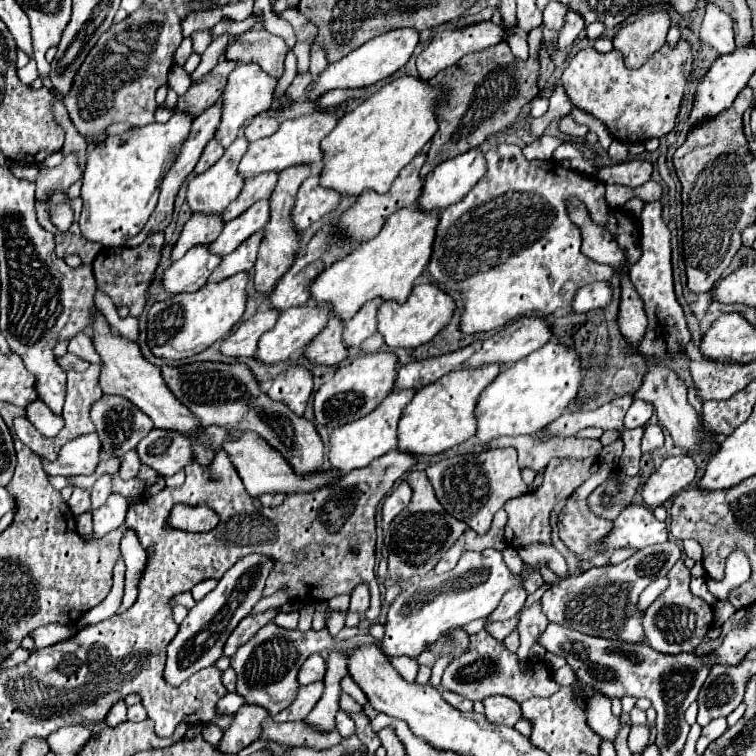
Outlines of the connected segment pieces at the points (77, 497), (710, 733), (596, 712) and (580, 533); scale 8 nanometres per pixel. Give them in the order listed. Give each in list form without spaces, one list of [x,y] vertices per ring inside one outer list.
[[[75,487],[73,495],[69,499],[69,507],[71,507],[73,515],[81,515],[81,513],[89,511],[89,491]]]
[[[715,719],[713,723],[705,725],[703,731],[701,731],[701,737],[697,741],[697,753],[703,755],[703,751],[707,749],[707,745],[711,741],[715,741],[717,737],[721,737],[725,733],[725,729],[727,729],[727,719]]]
[[[591,693],[585,699],[585,711],[587,711],[587,725],[603,739],[613,741],[619,733],[619,717],[611,713],[611,699],[603,693]]]
[[[567,499],[565,507],[559,513],[559,537],[575,555],[585,555],[589,547],[613,529],[613,521],[601,519],[591,513],[587,501]]]

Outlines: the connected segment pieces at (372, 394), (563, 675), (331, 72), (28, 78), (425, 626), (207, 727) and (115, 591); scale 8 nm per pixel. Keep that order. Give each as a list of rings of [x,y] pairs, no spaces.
[[[369,353],[369,355],[361,355],[357,359],[353,359],[351,363],[339,367],[333,375],[331,381],[323,383],[319,387],[319,391],[313,397],[313,411],[315,411],[315,421],[319,425],[327,425],[327,427],[341,427],[349,421],[355,421],[367,413],[371,413],[391,391],[393,387],[393,377],[397,375],[397,357],[393,353]]]
[[[561,667],[561,669],[557,669],[555,673],[553,673],[553,679],[557,679],[557,683],[561,685],[561,687],[569,687],[573,681],[575,681],[575,675],[573,675],[573,669],[571,667]]]
[[[397,29],[397,31],[389,31],[377,39],[371,39],[369,43],[361,45],[357,51],[351,51],[345,59],[337,61],[337,63],[329,63],[327,69],[311,83],[309,87],[309,99],[319,99],[321,95],[325,95],[331,89],[357,89],[357,87],[367,87],[373,85],[377,81],[383,81],[391,75],[395,75],[411,57],[413,49],[419,43],[419,35],[417,31],[409,31],[409,29]]]
[[[30,59],[29,63],[25,67],[17,70],[17,74],[21,82],[30,85],[39,77],[35,60]]]
[[[489,549],[481,553],[465,553],[453,571],[423,577],[399,593],[399,597],[389,607],[385,635],[379,643],[383,655],[387,659],[401,655],[417,659],[425,651],[425,647],[433,645],[451,627],[461,627],[473,619],[485,619],[489,613],[493,613],[503,593],[513,583],[521,585],[521,575],[513,577],[509,573],[499,551]]]
[[[205,723],[201,735],[203,735],[203,739],[207,739],[211,745],[215,745],[217,741],[221,741],[223,731],[221,731],[221,727],[217,727],[215,723]]]
[[[120,555],[114,568],[112,589],[99,605],[90,610],[90,625],[95,625],[116,614],[124,595],[125,571],[124,559]]]

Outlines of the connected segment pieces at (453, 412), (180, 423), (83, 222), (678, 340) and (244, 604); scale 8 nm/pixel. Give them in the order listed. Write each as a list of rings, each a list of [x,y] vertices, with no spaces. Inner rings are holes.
[[[479,367],[477,371],[457,369],[439,379],[437,383],[421,387],[401,413],[397,427],[397,449],[415,457],[433,457],[445,453],[469,437],[475,431],[475,405],[481,391],[499,375],[501,367]]]
[[[93,309],[93,325],[91,325],[91,341],[95,351],[101,357],[101,373],[99,373],[99,387],[103,389],[103,393],[111,393],[111,395],[121,395],[125,399],[129,399],[131,403],[135,403],[145,415],[149,415],[149,419],[155,423],[155,427],[159,429],[171,429],[177,431],[189,439],[195,439],[193,443],[193,459],[201,465],[201,467],[209,467],[213,457],[217,455],[215,449],[209,447],[209,437],[203,435],[201,429],[201,421],[169,391],[169,387],[165,385],[163,377],[161,377],[161,369],[147,363],[137,347],[137,343],[123,339],[121,335],[113,333],[109,323],[105,321],[105,317]]]
[[[173,113],[165,125],[151,123],[107,137],[87,155],[81,187],[83,213],[79,219],[83,237],[105,247],[121,247],[129,237],[135,237],[145,227],[153,207],[157,205],[159,183],[165,171],[173,165],[181,143],[187,139],[191,121],[193,119],[181,113]]]
[[[647,203],[639,217],[639,239],[641,239],[641,259],[631,267],[629,277],[637,287],[639,295],[645,301],[645,311],[649,317],[647,335],[641,341],[641,355],[665,359],[685,351],[689,341],[689,329],[685,323],[685,315],[681,305],[675,299],[673,291],[673,271],[671,271],[671,233],[667,223],[661,219],[661,203]]]
[[[247,555],[245,559],[239,559],[223,575],[219,585],[189,611],[189,615],[179,625],[179,633],[167,647],[167,663],[163,669],[163,677],[169,685],[173,687],[181,685],[189,675],[201,671],[203,667],[213,665],[223,655],[225,639],[239,625],[239,621],[251,613],[253,605],[261,599],[265,581],[273,569],[271,563],[273,561],[265,559],[263,555]]]

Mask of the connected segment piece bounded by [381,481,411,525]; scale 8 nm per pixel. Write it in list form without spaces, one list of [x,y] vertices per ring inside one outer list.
[[[401,481],[387,497],[385,497],[385,503],[383,503],[383,523],[391,523],[395,515],[399,515],[405,505],[409,505],[409,499],[411,499],[411,491],[409,491],[409,483],[407,481]]]

